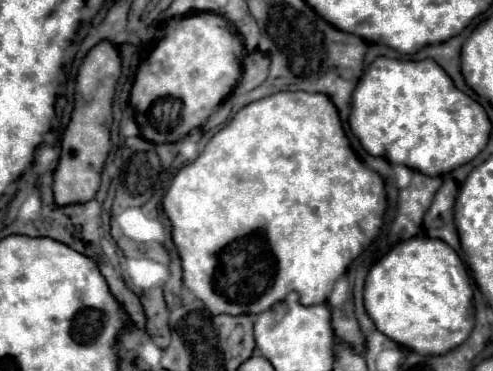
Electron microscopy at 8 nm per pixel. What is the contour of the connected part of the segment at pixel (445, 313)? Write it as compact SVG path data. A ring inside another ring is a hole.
M415 236L395 244L371 266L365 282L365 308L385 336L419 354L445 354L457 348L467 340L475 322L473 290L465 264L451 246L429 236Z

